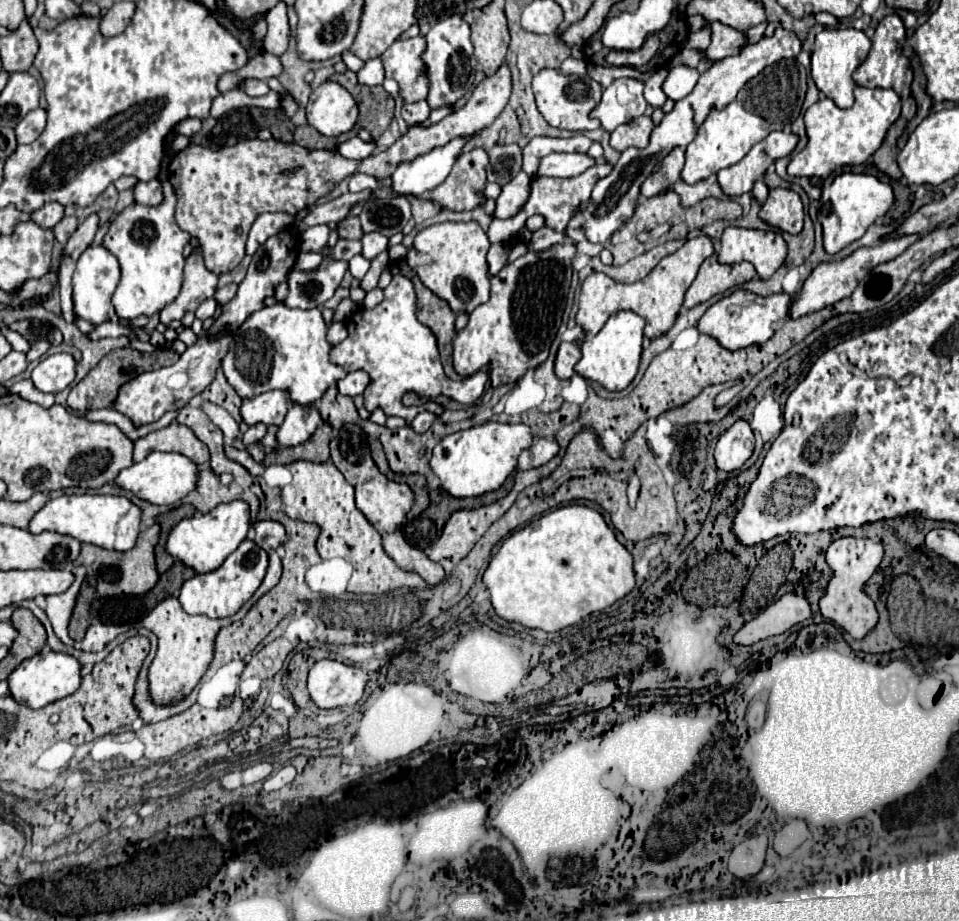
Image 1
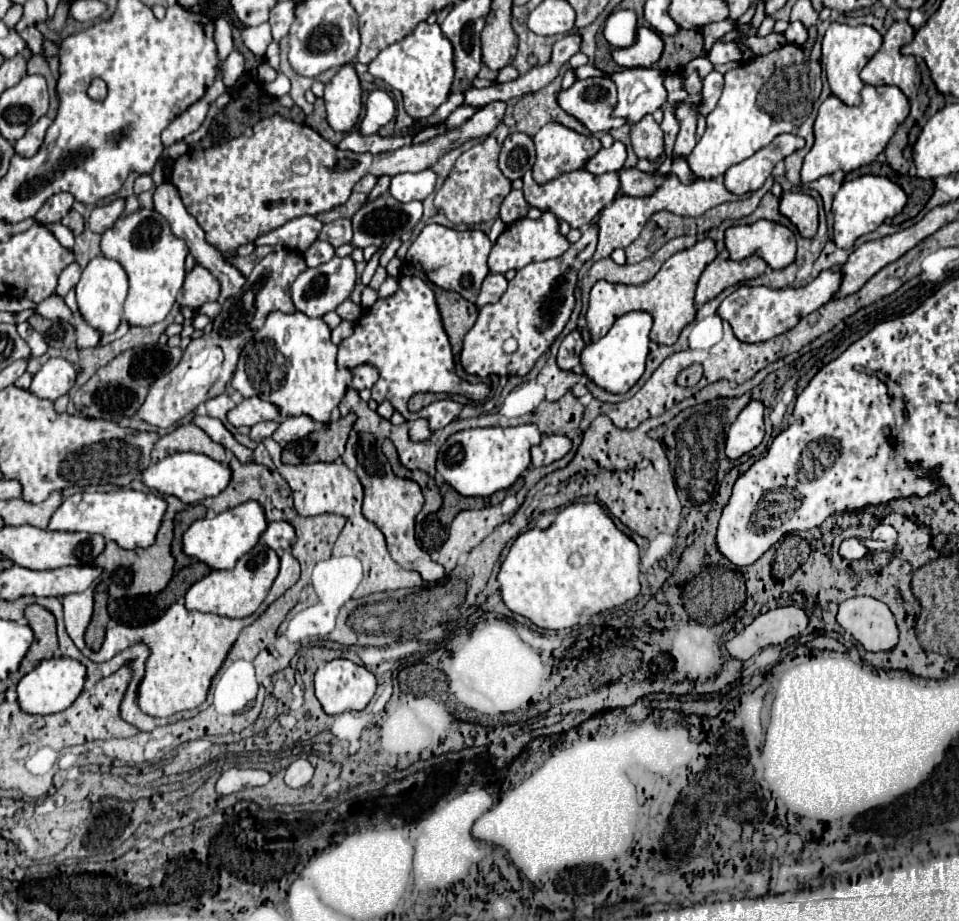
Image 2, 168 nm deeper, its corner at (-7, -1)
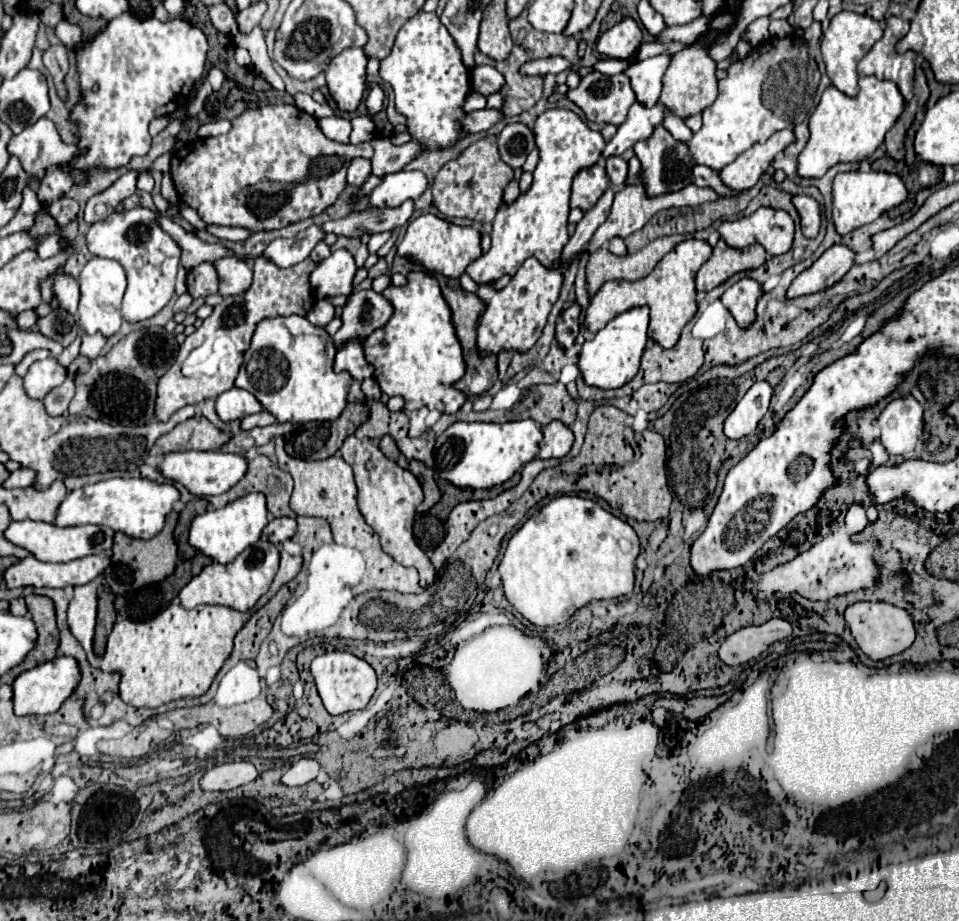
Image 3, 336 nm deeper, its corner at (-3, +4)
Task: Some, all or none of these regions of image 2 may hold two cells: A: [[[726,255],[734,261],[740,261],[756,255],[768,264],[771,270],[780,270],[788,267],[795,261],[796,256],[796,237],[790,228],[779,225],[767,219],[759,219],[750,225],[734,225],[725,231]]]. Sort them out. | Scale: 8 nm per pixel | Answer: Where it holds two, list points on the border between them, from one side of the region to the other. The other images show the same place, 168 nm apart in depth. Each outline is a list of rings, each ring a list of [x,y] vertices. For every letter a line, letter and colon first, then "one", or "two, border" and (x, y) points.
A: one

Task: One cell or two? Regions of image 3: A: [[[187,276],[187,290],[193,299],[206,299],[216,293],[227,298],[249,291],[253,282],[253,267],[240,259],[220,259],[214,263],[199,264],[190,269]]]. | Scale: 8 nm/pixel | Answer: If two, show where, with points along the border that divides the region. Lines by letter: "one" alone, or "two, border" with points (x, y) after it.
A: two, border (214, 263), (213, 266), (218, 277), (218, 292)

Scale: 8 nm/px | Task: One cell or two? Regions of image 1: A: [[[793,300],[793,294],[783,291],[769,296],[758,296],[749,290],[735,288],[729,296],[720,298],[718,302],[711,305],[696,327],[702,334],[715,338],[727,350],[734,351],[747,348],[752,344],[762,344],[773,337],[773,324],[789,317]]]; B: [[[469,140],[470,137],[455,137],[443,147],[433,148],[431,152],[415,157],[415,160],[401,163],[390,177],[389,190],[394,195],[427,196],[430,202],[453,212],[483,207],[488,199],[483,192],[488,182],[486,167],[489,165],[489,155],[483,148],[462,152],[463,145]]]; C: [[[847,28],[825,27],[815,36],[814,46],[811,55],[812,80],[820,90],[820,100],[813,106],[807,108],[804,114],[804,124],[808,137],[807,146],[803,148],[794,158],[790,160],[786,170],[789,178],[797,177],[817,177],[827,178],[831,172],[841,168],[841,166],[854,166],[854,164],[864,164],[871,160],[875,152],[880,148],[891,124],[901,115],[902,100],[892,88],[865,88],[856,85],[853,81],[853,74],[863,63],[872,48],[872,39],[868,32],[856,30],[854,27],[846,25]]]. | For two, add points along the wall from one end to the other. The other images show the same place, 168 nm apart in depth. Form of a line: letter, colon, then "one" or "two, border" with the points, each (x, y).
A: one
B: two, border (462, 152), (452, 163), (446, 177), (427, 195)
C: two, border (856, 85), (853, 89), (853, 102), (849, 107), (840, 107), (830, 98), (821, 96)

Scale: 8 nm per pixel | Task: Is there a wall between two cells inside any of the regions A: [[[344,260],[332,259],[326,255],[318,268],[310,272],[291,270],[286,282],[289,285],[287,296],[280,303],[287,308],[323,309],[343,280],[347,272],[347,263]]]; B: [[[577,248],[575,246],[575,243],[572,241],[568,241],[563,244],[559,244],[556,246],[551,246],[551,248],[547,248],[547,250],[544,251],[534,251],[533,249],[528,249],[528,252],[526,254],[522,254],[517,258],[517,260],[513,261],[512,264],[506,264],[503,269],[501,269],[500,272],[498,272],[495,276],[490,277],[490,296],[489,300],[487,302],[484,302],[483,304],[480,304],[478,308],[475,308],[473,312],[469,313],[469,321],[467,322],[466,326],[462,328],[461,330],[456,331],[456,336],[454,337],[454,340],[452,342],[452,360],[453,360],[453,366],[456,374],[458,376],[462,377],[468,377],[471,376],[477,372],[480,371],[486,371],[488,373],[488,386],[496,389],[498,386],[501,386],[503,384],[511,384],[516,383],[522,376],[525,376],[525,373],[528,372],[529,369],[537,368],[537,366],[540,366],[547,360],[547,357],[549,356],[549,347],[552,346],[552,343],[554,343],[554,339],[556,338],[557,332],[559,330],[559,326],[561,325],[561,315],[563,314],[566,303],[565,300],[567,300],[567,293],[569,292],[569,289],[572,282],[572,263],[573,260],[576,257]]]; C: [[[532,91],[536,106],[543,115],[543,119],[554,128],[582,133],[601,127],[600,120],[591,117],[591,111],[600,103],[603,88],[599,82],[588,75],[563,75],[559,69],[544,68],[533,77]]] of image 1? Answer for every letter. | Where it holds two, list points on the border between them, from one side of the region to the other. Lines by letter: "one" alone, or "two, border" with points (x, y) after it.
A: one
B: one
C: one

